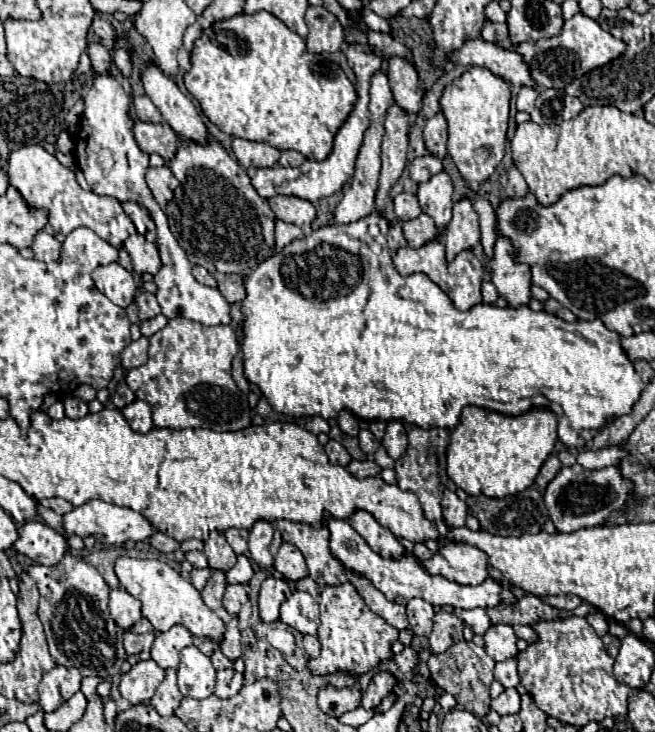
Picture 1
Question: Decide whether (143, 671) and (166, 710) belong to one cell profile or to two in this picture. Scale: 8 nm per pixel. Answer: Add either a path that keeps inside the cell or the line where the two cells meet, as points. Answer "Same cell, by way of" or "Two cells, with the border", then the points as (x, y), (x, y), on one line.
Two cells, with the border (150, 703), (150, 700), (156, 693), (156, 688), (165, 678), (165, 669)

